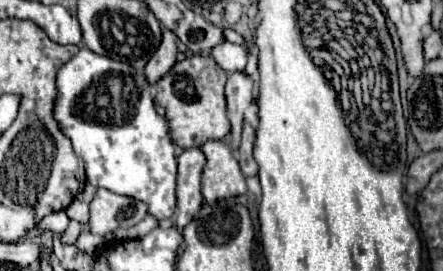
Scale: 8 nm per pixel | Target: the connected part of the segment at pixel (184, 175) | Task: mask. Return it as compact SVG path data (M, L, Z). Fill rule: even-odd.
M185 148L177 158L177 226L187 226L203 204L201 172L205 166L205 154L201 148Z

